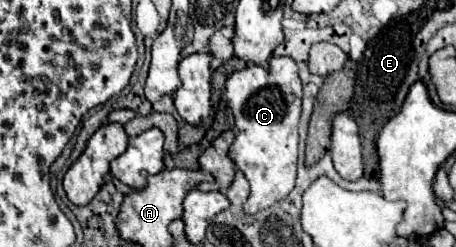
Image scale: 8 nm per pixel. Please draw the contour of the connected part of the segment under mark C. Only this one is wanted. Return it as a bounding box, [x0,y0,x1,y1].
[224,57,302,215]

